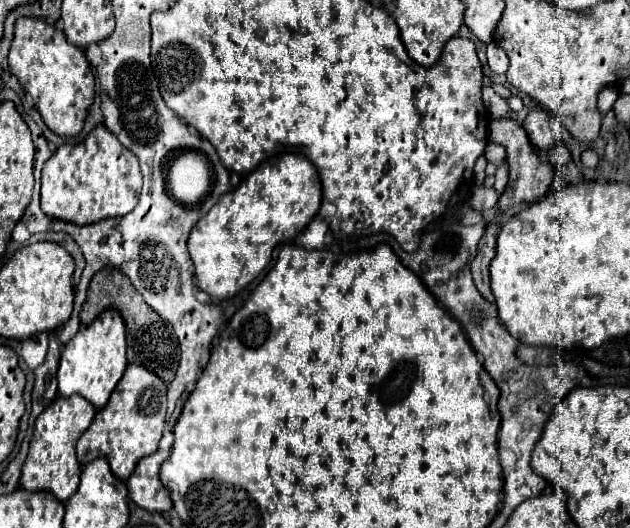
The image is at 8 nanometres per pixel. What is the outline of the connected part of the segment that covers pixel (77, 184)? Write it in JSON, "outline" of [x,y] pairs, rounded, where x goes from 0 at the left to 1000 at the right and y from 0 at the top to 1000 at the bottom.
{"outline":[[[159,235],[133,269],[98,273],[70,311],[63,390],[73,409],[114,424],[143,424],[165,413],[200,409],[219,386],[222,356],[225,333],[216,295]]]}

